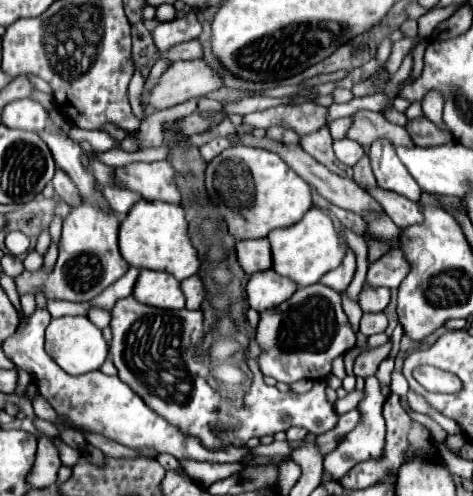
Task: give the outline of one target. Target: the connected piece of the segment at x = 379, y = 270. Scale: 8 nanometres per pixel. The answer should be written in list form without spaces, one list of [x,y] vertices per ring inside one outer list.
[[[392,250],[390,254],[384,254],[380,260],[370,264],[366,284],[372,288],[378,288],[382,284],[388,284],[388,288],[398,288],[406,274],[408,262],[404,260],[402,250]]]

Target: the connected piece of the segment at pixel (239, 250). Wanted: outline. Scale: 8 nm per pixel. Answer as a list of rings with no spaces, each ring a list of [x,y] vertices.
[[[268,238],[260,240],[238,240],[236,242],[236,256],[242,270],[250,276],[254,272],[262,272],[272,268],[272,250]]]

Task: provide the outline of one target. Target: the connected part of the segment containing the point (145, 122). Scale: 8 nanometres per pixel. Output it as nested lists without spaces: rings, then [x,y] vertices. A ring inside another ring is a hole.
[[[190,100],[190,102],[184,102],[184,104],[178,104],[178,106],[172,106],[168,110],[162,110],[162,112],[152,112],[152,114],[146,114],[142,112],[140,104],[132,104],[132,112],[138,114],[138,120],[142,122],[140,124],[140,132],[142,132],[142,138],[140,138],[140,144],[146,144],[146,146],[160,146],[162,144],[162,130],[164,130],[164,124],[172,122],[172,120],[178,120],[182,116],[188,116],[196,110],[196,100]]]

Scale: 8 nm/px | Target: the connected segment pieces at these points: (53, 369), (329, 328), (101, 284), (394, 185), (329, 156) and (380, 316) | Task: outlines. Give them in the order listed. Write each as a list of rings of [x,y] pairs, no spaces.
[[[36,308],[36,312],[26,318],[26,324],[20,326],[10,338],[6,338],[2,350],[18,366],[18,370],[24,370],[32,376],[32,384],[36,384],[38,392],[52,404],[52,408],[60,416],[68,418],[72,424],[88,432],[98,432],[128,448],[150,446],[156,448],[158,452],[166,452],[176,458],[194,458],[194,460],[208,460],[208,462],[238,462],[242,456],[248,454],[246,446],[222,446],[214,450],[206,448],[200,442],[200,438],[192,438],[184,434],[182,430],[176,430],[176,426],[160,418],[118,376],[106,376],[100,370],[82,376],[66,374],[44,350],[44,330],[48,324],[50,324],[48,310]]]
[[[316,282],[312,286],[298,288],[294,296],[280,306],[260,312],[256,342],[260,346],[258,366],[262,374],[272,376],[278,382],[292,384],[302,378],[320,380],[328,376],[334,358],[350,350],[356,344],[356,336],[342,310],[342,296]]]
[[[82,204],[74,208],[62,226],[60,254],[54,272],[46,276],[44,272],[38,274],[24,272],[22,276],[16,278],[18,294],[22,296],[26,292],[36,292],[36,286],[42,286],[46,298],[90,302],[128,270],[128,262],[122,258],[118,250],[118,228],[120,228],[120,218],[114,212],[104,214],[102,210],[96,210],[90,204]]]
[[[378,138],[368,148],[370,164],[376,176],[378,186],[388,188],[396,194],[402,194],[414,202],[420,200],[422,188],[416,184],[416,180],[408,174],[406,166],[398,160],[394,152],[394,144],[388,138]]]
[[[322,126],[320,130],[312,132],[312,134],[304,134],[300,136],[300,146],[312,154],[312,158],[316,158],[320,164],[324,164],[328,170],[340,174],[342,178],[352,178],[352,168],[338,162],[338,158],[334,156],[332,150],[332,136],[328,126]]]
[[[376,312],[376,314],[364,314],[360,320],[360,332],[364,336],[372,336],[378,332],[384,332],[388,326],[386,314],[384,312]]]

